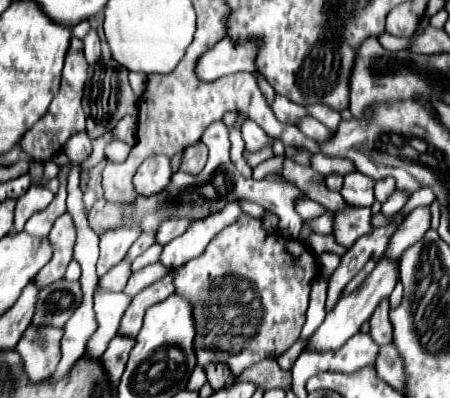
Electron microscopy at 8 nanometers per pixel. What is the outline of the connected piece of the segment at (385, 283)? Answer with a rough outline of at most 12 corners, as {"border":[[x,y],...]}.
{"border":[[378,261],[308,337],[308,351],[336,351],[396,285],[396,261]]}

